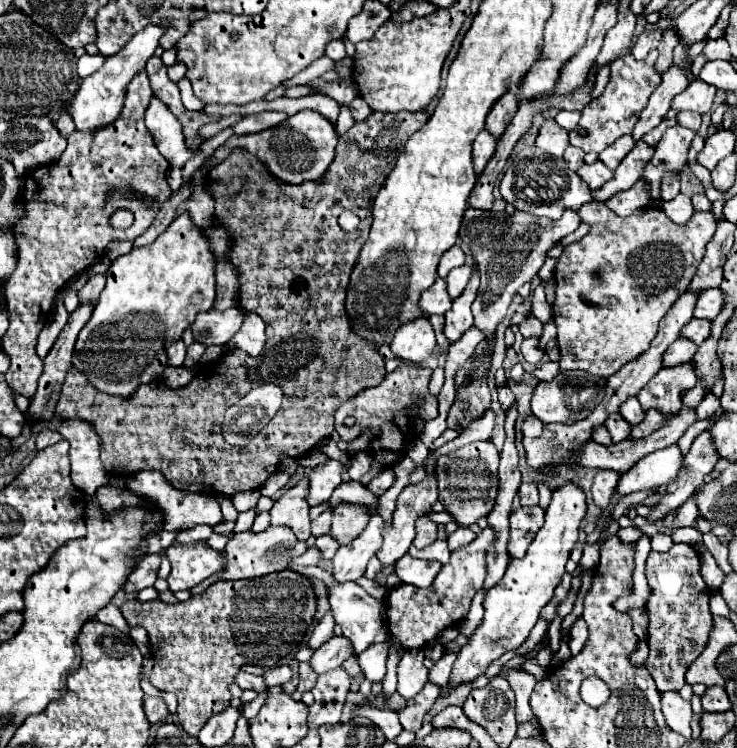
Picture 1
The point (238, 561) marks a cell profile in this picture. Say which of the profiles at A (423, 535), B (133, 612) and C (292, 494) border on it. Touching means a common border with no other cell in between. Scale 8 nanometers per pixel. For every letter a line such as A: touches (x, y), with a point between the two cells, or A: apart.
A: apart
B: touches (253, 577)
C: touches (291, 529)

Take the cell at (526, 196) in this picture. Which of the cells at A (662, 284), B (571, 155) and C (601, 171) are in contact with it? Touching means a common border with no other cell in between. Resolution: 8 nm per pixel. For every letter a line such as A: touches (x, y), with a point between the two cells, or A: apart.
A: touches (584, 204)
B: touches (568, 165)
C: touches (584, 181)

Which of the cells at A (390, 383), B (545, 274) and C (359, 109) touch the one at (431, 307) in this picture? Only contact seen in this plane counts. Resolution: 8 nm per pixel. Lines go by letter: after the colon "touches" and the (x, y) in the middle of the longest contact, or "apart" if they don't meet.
A: apart
B: apart
C: apart

